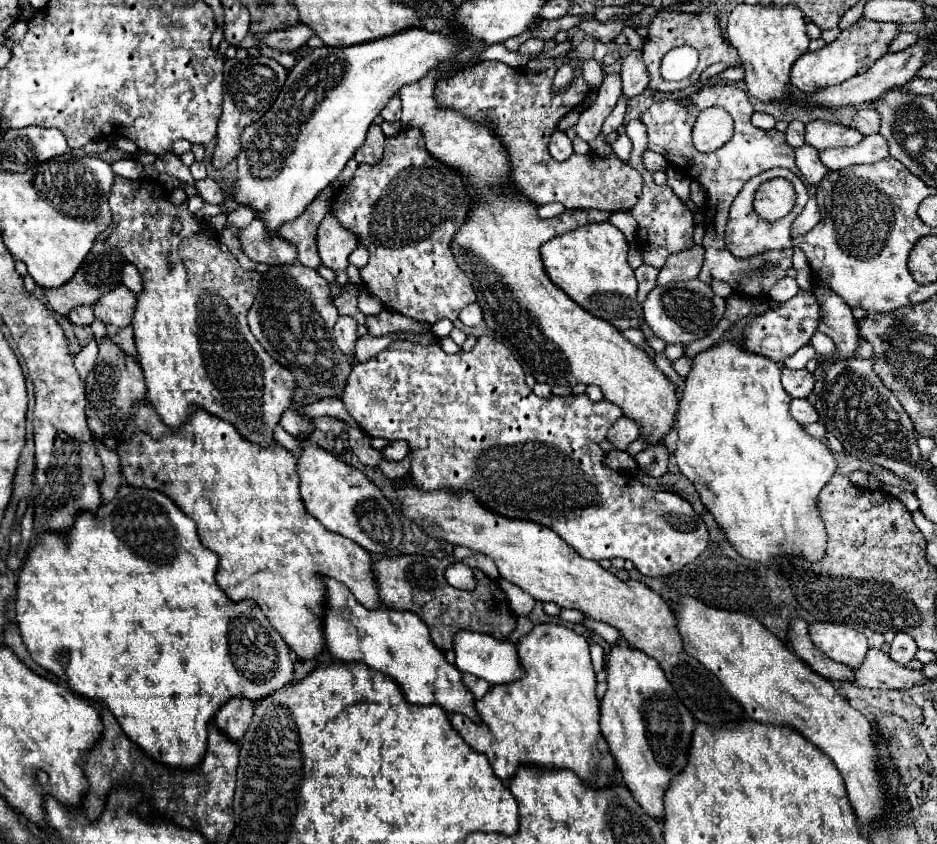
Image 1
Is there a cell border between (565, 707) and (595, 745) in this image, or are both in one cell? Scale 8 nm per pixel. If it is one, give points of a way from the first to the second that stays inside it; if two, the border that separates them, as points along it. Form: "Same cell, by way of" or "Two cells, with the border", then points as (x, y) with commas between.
Same cell, by way of (581, 717)

